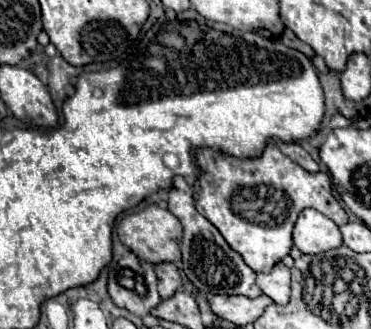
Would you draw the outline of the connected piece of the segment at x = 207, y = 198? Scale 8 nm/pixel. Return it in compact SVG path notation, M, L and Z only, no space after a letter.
M276 145L266 147L262 159L230 159L230 155L214 155L214 151L198 151L198 167L202 169L202 175L194 185L194 201L198 213L202 213L212 225L216 225L216 229L222 233L228 245L234 251L238 251L246 261L246 265L256 273L270 271L274 263L282 261L290 253L294 245L292 229L302 209L314 207L328 219L332 219L338 227L348 221L348 213L332 195L328 175L324 173L312 175L304 171L300 165L292 163Z

